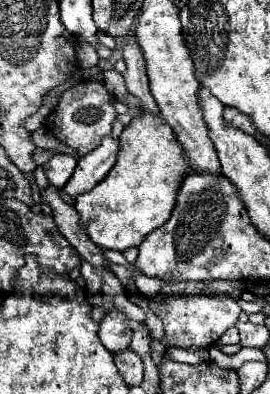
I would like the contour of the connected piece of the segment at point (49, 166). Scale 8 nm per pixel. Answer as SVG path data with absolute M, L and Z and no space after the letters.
M55 154L43 166L43 170L45 170L47 178L49 178L49 184L53 184L55 188L63 188L69 182L73 170L75 170L75 164L77 164L77 160L73 156L69 156L69 154Z

